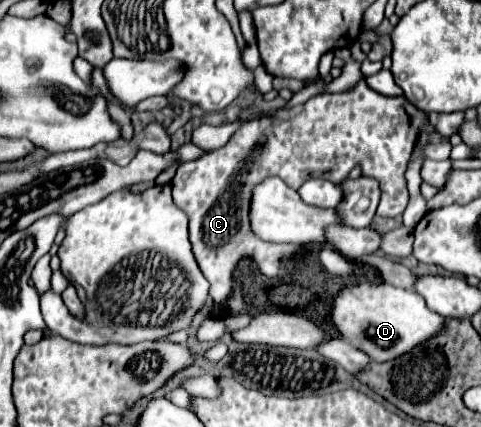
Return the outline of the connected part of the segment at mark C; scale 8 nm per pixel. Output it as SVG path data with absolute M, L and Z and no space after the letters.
M365 79L357 81L357 85L343 93L321 93L311 97L307 103L277 111L273 117L255 119L245 123L221 149L215 149L203 155L197 161L189 161L179 165L173 187L173 201L179 209L183 209L189 217L189 241L195 261L207 277L211 289L209 295L215 303L223 303L231 295L231 275L237 263L243 257L251 257L259 263L259 269L267 277L283 277L295 269L295 261L299 261L307 251L301 245L293 243L265 243L251 233L249 227L249 199L251 189L259 181L271 175L279 175L289 187L299 189L303 181L309 177L321 177L329 181L345 181L353 167L361 167L363 177L373 177L379 181L381 199L377 207L377 215L381 217L397 217L405 211L409 193L405 185L405 165L411 157L415 141L421 133L425 113L411 105L405 97L385 97L373 91Z

